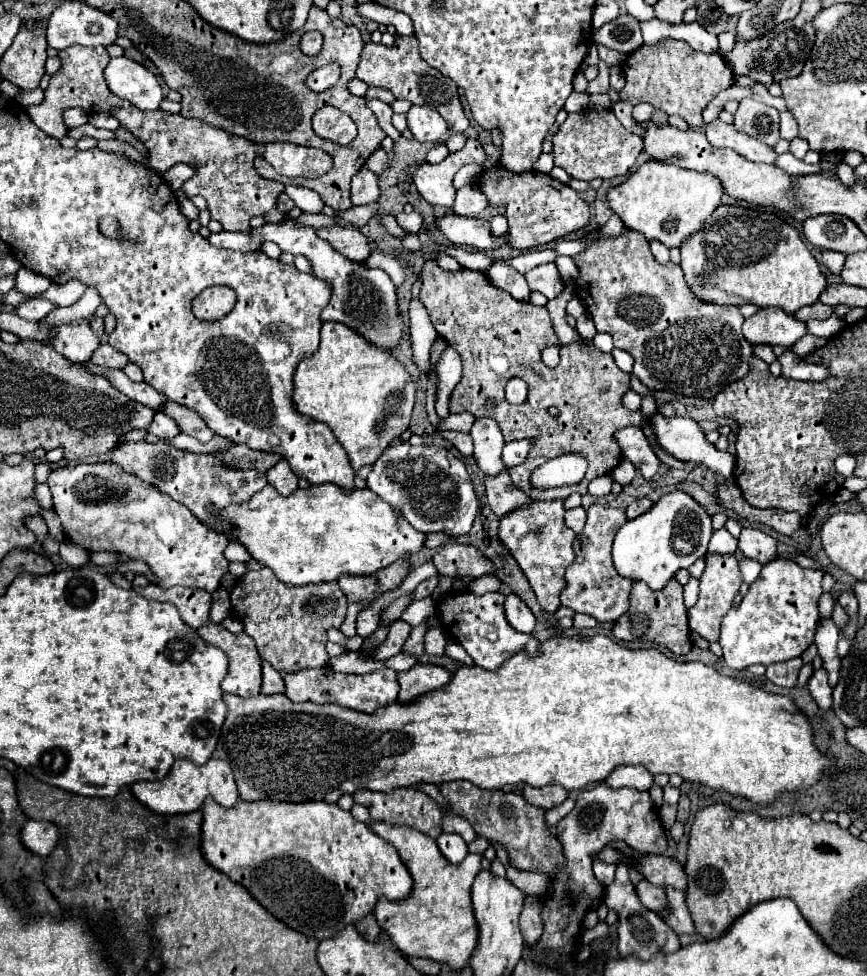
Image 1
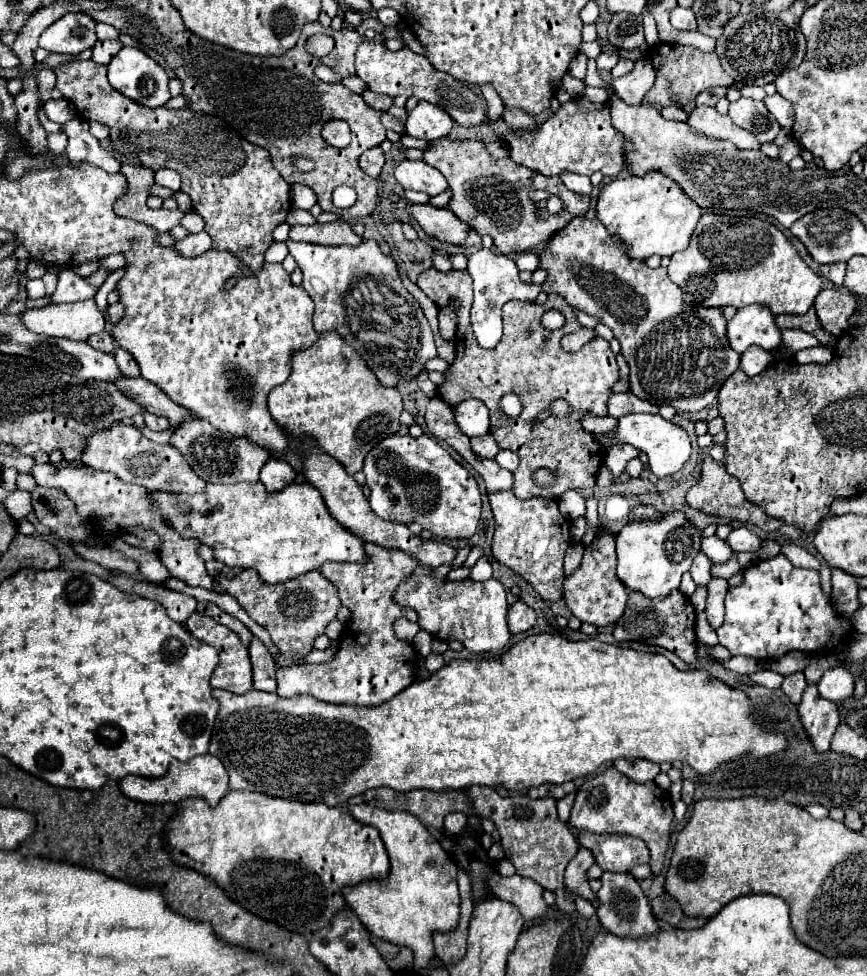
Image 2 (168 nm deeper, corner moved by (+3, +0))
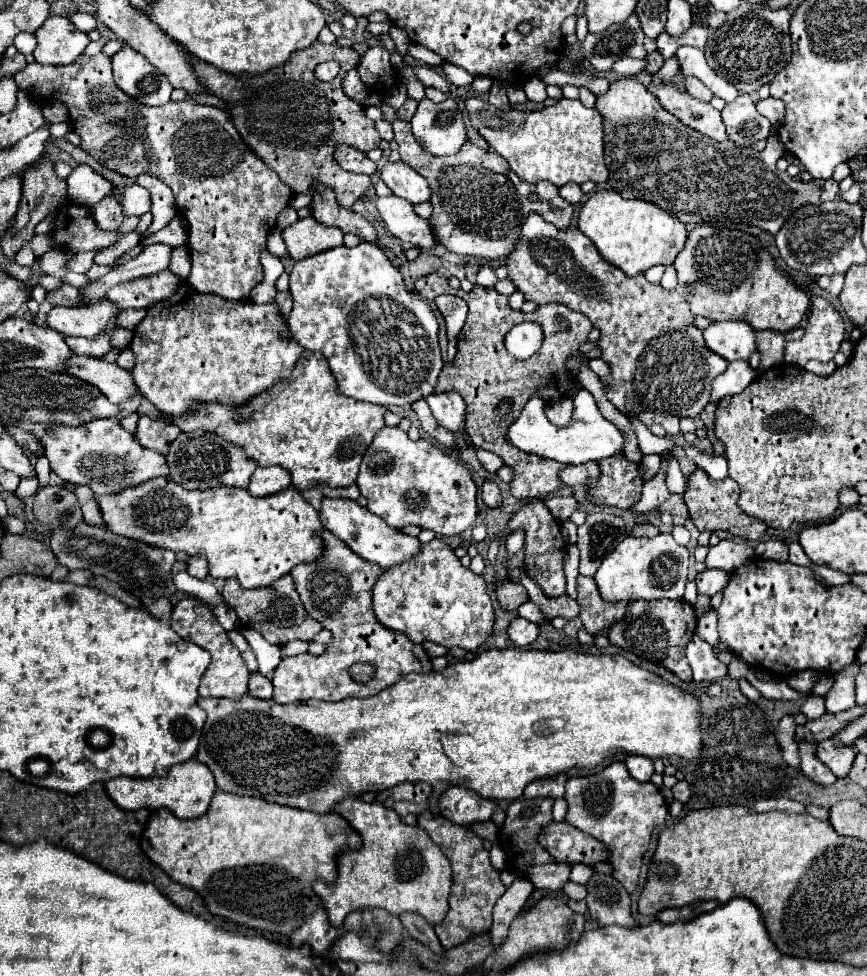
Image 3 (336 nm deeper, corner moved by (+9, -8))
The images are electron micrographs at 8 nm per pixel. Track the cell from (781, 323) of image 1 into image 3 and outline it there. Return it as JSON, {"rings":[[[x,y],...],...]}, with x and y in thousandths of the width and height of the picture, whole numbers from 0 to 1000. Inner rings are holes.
{"rings":[[[820,330],[811,338],[811,348],[839,371],[862,369],[871,361],[871,338],[862,330]]]}

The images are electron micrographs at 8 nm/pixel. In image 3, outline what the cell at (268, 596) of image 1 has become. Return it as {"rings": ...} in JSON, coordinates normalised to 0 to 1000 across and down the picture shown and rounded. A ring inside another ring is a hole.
{"rings":[[[324,590],[324,594],[317,594],[317,598],[292,605],[283,605],[276,600],[273,592],[264,592],[257,600],[255,611],[262,621],[273,627],[276,639],[280,643],[296,645],[313,660],[331,660],[333,656],[361,656],[361,652],[370,645],[370,639],[359,635],[352,627],[336,590]]]}

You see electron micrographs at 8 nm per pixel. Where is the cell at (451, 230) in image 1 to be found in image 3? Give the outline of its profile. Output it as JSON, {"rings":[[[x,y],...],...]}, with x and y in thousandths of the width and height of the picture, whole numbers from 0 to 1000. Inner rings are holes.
{"rings":[[[444,201],[444,203],[435,203],[433,209],[437,215],[437,221],[442,223],[444,232],[456,244],[483,254],[504,252],[504,246],[499,242],[499,236],[495,234],[495,227],[483,223],[469,205],[463,205],[458,201]]]}

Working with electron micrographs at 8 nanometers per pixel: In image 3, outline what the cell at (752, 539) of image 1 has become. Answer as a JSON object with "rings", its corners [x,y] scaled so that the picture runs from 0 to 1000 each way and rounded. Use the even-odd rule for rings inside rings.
{"rings":[[[832,553],[827,559],[818,559],[813,580],[845,586],[852,580],[857,580],[864,572],[869,572],[869,568],[871,568],[869,561],[862,557],[850,557],[845,553]]]}

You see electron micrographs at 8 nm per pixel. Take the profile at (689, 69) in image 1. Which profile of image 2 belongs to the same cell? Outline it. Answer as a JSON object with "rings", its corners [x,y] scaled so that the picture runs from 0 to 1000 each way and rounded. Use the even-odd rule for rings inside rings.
{"rings":[[[758,45],[758,47],[751,49],[749,59],[751,59],[753,72],[755,72],[755,86],[744,96],[744,105],[749,105],[751,109],[767,111],[769,107],[781,105],[785,111],[790,111],[797,105],[802,105],[804,96],[811,94],[811,92],[818,92],[822,88],[843,88],[843,86],[848,86],[848,82],[843,82],[843,78],[839,78],[839,74],[829,66],[829,57],[825,57],[825,53],[813,55],[813,53],[809,53],[804,49],[797,49],[797,47]]]}

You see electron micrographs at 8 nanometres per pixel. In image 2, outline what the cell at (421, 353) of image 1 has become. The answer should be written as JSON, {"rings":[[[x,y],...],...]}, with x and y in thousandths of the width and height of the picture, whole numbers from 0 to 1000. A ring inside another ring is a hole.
{"rings":[[[486,379],[483,383],[481,383],[481,387],[479,387],[479,391],[481,391],[481,395],[495,406],[495,408],[502,408],[504,406],[504,395],[495,389],[495,385],[493,385],[493,379]]]}

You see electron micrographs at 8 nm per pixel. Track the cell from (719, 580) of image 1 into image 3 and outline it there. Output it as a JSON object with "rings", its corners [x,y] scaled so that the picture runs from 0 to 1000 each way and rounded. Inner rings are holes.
{"rings":[[[815,627],[813,631],[809,631],[809,633],[804,635],[804,645],[802,645],[802,650],[804,650],[809,656],[818,658],[820,662],[827,662],[827,660],[829,660],[827,629],[825,629],[825,627]]]}

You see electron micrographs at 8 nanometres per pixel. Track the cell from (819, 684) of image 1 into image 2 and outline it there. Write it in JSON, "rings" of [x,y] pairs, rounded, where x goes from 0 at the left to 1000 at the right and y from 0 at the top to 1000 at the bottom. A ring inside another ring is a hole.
{"rings":[[[933,701],[926,709],[922,734],[924,740],[940,764],[942,770],[954,770],[958,764],[958,756],[970,742],[968,732],[965,732],[965,721],[958,717],[949,717],[945,713],[945,707],[940,701]]]}

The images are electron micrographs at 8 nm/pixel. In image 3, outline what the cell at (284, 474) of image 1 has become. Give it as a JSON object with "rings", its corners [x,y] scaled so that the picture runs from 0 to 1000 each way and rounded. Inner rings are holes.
{"rings":[[[308,477],[308,480],[296,480],[292,484],[285,504],[290,508],[310,508],[322,502],[329,502],[333,496],[336,496],[336,488],[329,480]]]}

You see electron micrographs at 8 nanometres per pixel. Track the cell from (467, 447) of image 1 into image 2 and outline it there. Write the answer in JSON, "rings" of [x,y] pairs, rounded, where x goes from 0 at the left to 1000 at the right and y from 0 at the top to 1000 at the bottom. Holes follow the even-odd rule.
{"rings":[[[559,447],[559,449],[543,449],[543,459],[548,465],[557,467],[557,469],[569,469],[576,463],[576,457],[571,453],[569,447]]]}

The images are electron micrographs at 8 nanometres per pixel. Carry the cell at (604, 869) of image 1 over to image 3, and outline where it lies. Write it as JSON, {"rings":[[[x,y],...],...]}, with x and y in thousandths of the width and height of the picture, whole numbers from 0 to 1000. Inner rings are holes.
{"rings":[[[661,885],[656,900],[661,904],[666,904],[666,906],[677,906],[677,902],[682,900],[682,895],[684,895],[684,891],[679,887],[675,887],[675,885]]]}

